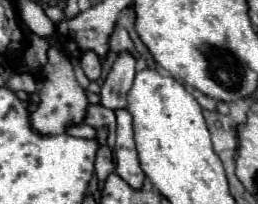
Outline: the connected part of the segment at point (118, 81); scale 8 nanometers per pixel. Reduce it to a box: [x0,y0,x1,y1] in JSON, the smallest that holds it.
[100,51,136,111]

